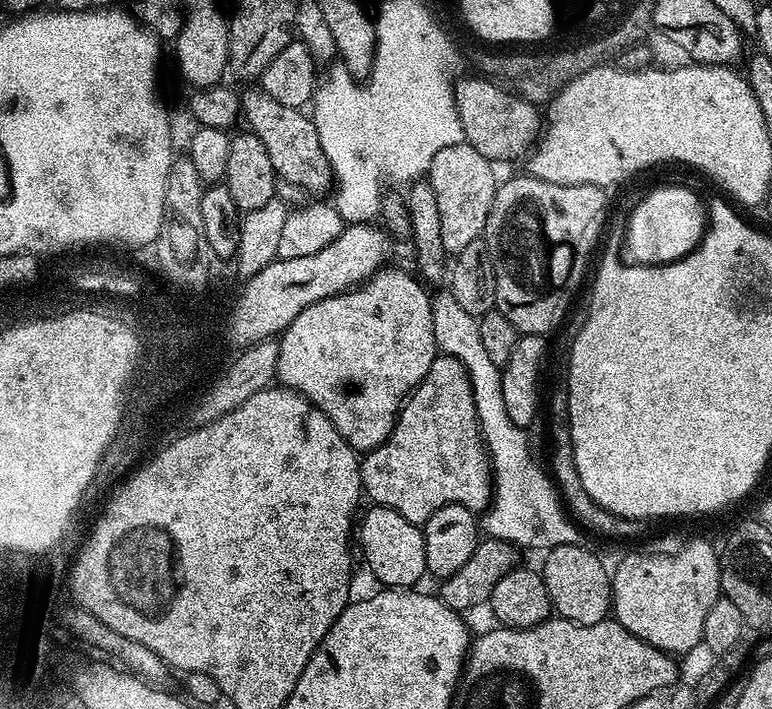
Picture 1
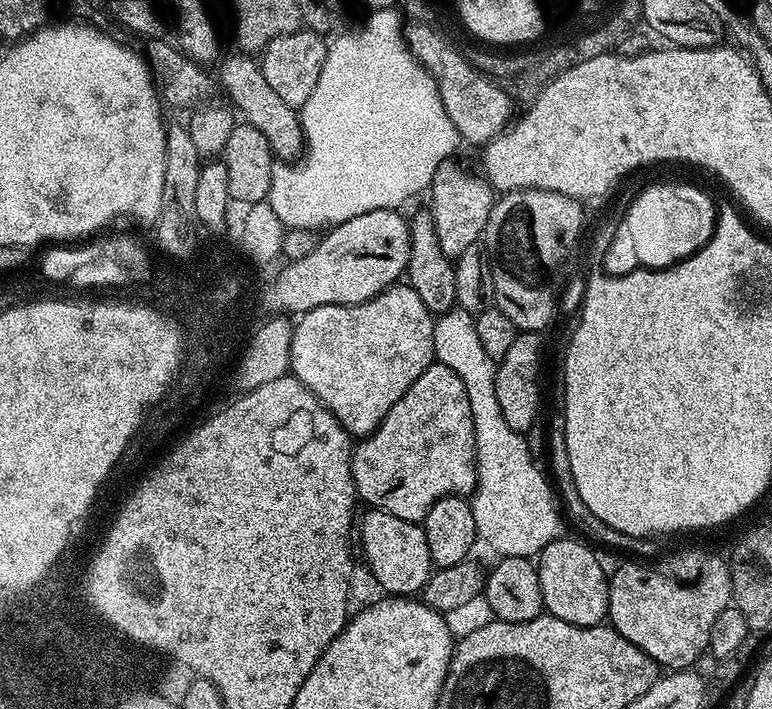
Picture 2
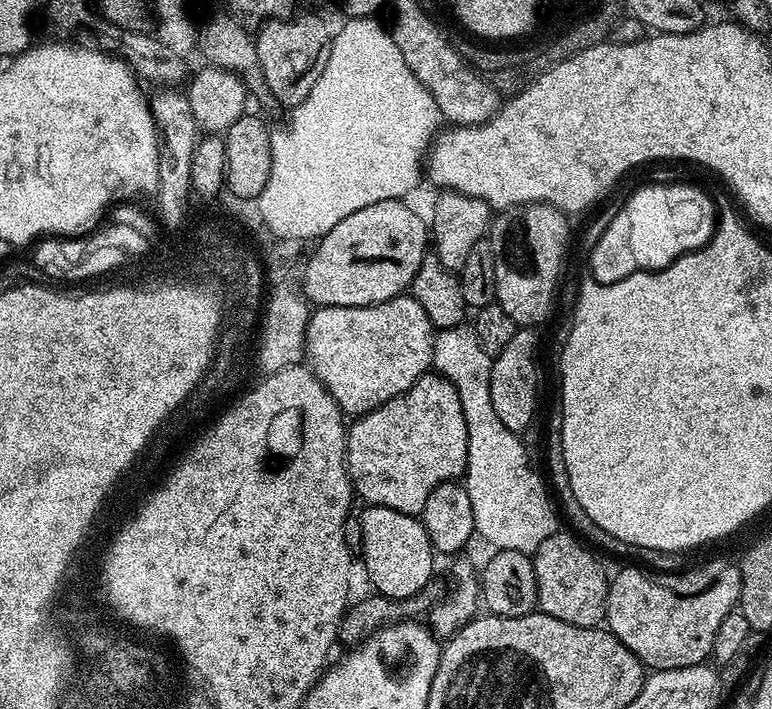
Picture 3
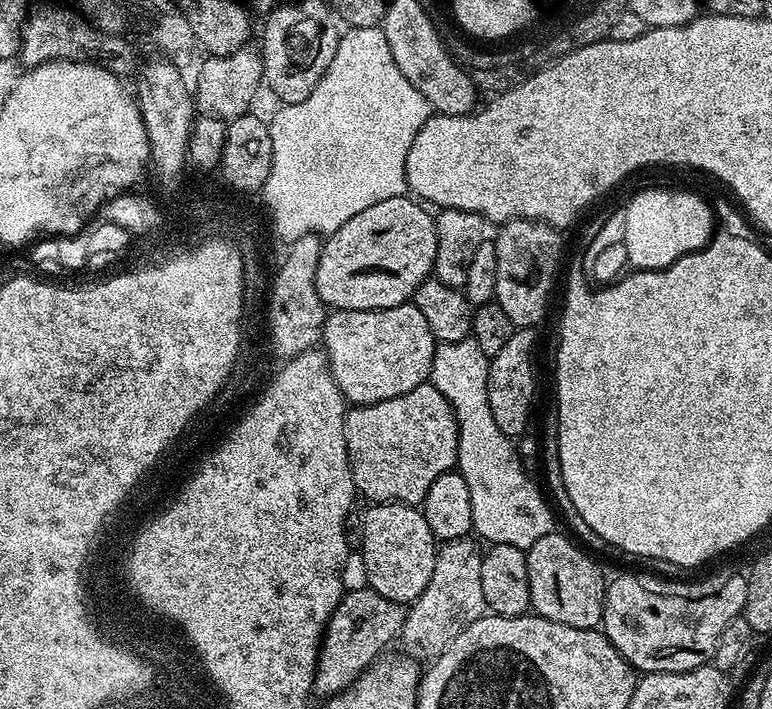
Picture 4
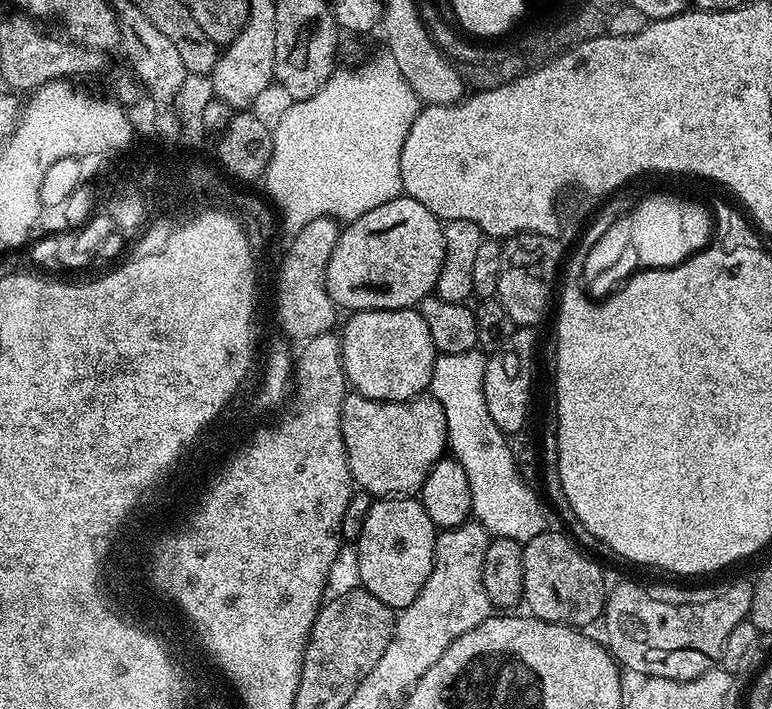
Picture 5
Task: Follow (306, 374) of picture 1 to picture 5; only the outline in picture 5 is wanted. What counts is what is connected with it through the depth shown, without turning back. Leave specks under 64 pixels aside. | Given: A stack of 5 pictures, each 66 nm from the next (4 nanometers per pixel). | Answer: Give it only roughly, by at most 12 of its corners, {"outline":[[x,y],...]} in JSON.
{"outline":[[416,308],[353,312],[344,375],[371,400],[427,393],[438,355]]}

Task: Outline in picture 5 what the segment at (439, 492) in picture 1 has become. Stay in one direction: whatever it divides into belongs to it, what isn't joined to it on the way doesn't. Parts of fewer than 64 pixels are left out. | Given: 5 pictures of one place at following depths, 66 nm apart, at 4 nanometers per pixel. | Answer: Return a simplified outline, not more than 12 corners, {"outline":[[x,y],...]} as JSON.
{"outline":[[348,394],[340,421],[355,487],[419,493],[449,447],[429,394]]}

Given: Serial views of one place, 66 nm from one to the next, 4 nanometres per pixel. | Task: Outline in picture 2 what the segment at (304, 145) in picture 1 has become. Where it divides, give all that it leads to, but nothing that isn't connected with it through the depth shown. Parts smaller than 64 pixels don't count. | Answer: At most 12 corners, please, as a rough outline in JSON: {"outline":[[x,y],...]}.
{"outline":[[251,55],[219,61],[219,87],[273,157],[304,151],[299,111]]}

